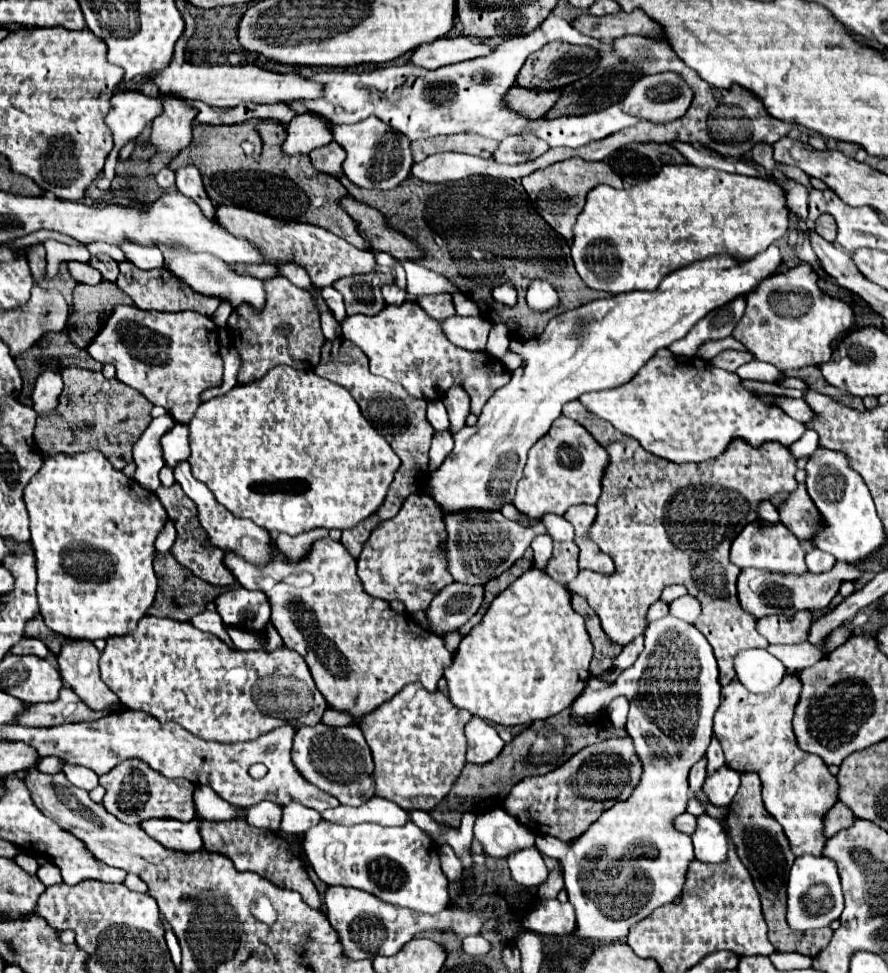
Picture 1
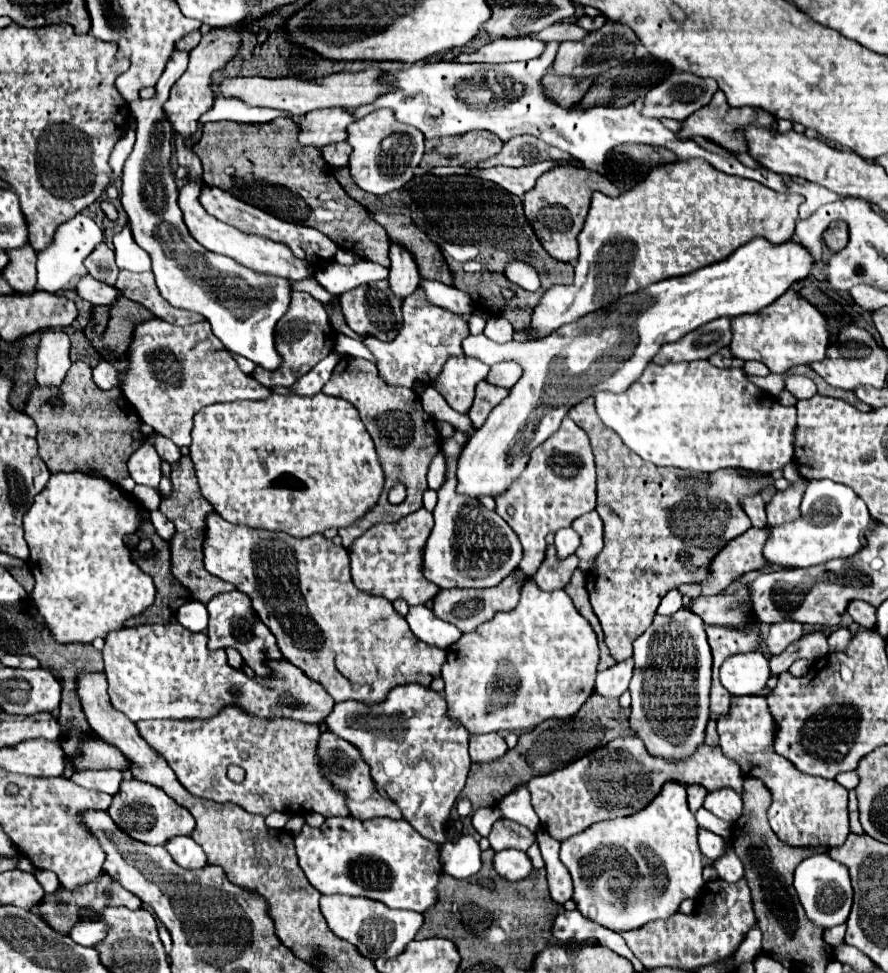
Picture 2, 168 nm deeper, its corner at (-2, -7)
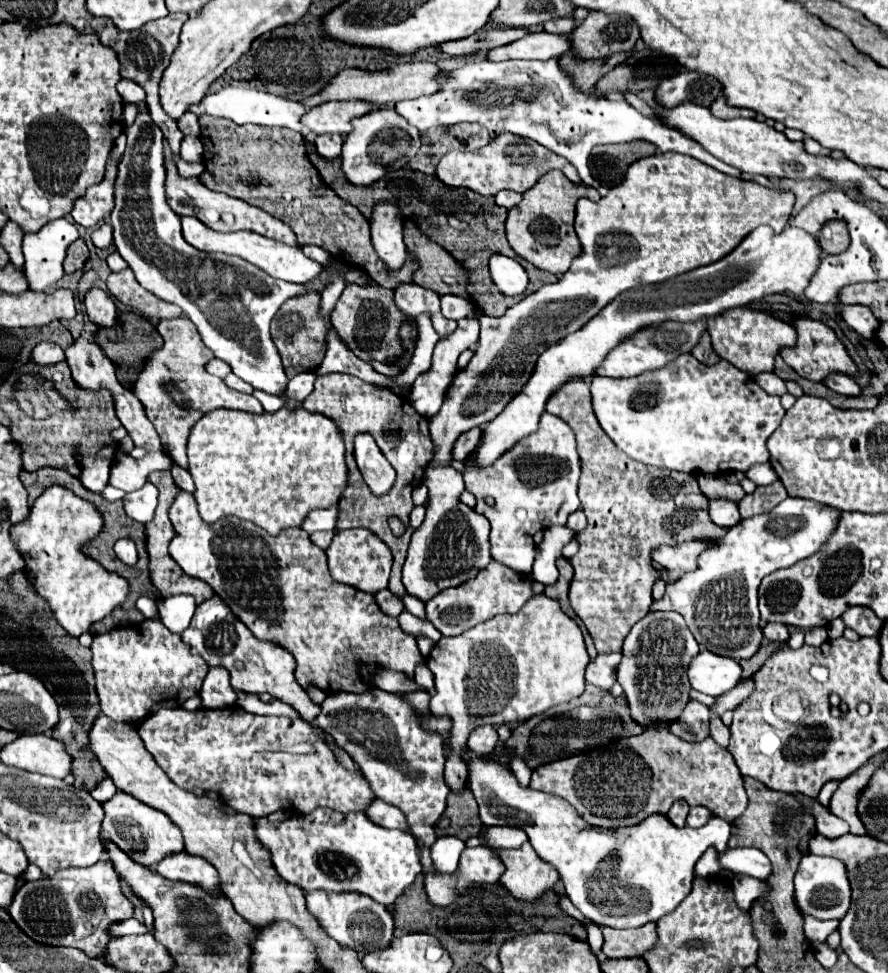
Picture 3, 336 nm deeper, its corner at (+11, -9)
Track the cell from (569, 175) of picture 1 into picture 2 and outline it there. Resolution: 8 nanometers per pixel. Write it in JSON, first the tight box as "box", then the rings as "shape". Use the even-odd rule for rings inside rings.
{"box":[523,166,619,262],"shape":[[[555,166],[553,170],[545,172],[535,188],[523,196],[523,210],[525,218],[531,224],[533,232],[537,234],[543,248],[559,262],[573,262],[579,256],[577,248],[577,236],[583,230],[591,194],[595,190],[601,190],[607,196],[619,196],[619,190],[599,172],[591,172],[577,166]]]}

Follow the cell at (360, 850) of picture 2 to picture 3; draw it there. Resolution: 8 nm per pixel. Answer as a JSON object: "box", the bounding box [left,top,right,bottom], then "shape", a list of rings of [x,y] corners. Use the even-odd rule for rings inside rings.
{"box":[254,808,422,906],"shape":[[[318,808],[316,812],[294,816],[282,822],[268,822],[264,818],[256,818],[254,822],[256,822],[256,836],[264,846],[268,846],[278,874],[286,882],[302,888],[304,892],[314,890],[358,892],[370,896],[372,900],[384,906],[392,906],[422,872],[420,862],[422,854],[416,838],[404,830],[388,830],[378,824],[372,824],[368,816],[364,816],[364,812],[342,814],[342,812],[328,812],[328,808]]]}

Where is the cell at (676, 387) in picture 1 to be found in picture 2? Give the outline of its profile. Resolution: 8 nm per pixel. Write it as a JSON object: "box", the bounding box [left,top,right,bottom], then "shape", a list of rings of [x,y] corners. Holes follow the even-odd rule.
{"box":[595,360,795,474],"shape":[[[709,360],[665,366],[649,364],[629,390],[621,394],[597,392],[595,406],[605,426],[615,430],[627,448],[655,466],[675,466],[707,474],[721,468],[747,468],[771,474],[789,464],[793,458],[795,406],[779,404],[775,396],[749,382],[741,368],[721,370],[711,366]]]}

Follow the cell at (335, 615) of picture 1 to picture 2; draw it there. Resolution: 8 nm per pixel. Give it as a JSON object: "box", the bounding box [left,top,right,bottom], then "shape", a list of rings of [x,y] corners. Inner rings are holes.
{"box":[205,512,445,702],"shape":[[[215,512],[209,514],[205,522],[205,570],[225,582],[235,584],[239,592],[251,598],[255,614],[277,638],[277,646],[285,660],[303,670],[303,674],[311,680],[319,682],[335,698],[335,702],[349,698],[361,702],[381,702],[395,686],[411,682],[429,686],[431,680],[441,674],[445,650],[421,642],[387,598],[377,598],[355,588],[349,574],[349,554],[343,546],[335,546],[331,540],[325,540],[323,534],[293,538],[285,532],[235,526],[225,522]]]}

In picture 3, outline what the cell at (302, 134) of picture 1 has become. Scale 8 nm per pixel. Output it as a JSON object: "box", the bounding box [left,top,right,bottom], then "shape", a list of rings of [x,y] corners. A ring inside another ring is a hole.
{"box":[300,102,372,136],"shape":[[[328,102],[320,104],[316,108],[310,108],[300,122],[308,126],[316,136],[320,134],[342,134],[346,136],[352,126],[350,120],[364,116],[368,110],[372,110],[370,104],[360,104],[360,102]]]}

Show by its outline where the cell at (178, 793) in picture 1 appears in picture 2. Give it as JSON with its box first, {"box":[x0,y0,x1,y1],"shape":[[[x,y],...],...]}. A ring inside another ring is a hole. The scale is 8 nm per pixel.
{"box":[107,778,195,846],"shape":[[[135,778],[121,782],[121,788],[113,796],[113,802],[107,812],[125,834],[129,834],[131,838],[135,838],[143,844],[151,844],[151,846],[165,846],[165,842],[169,842],[169,838],[189,836],[195,828],[195,818],[191,816],[189,810],[179,806],[161,788],[135,780]]]}

